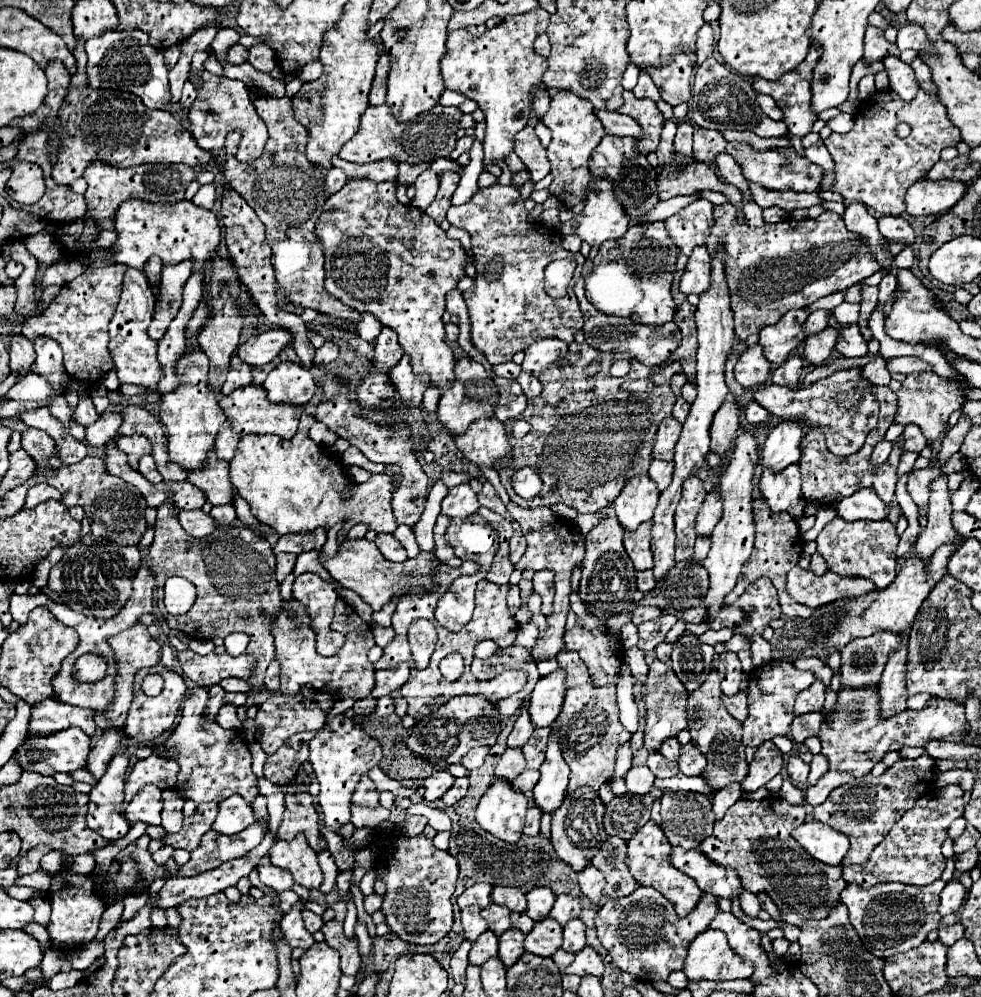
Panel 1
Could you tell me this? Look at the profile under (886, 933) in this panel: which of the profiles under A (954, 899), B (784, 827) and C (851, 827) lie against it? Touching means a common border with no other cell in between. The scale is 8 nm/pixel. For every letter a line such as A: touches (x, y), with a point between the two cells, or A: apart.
A: touches (939, 901)
B: touches (841, 892)
C: apart

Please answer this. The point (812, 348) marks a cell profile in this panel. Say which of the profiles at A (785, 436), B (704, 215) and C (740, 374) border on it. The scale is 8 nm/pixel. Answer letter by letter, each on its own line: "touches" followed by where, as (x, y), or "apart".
A: apart
B: apart
C: apart

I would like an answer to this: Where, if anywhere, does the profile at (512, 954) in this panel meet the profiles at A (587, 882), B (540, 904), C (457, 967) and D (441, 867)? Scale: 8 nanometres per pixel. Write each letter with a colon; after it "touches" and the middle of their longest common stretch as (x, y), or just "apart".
A: apart
B: apart
C: apart
D: apart

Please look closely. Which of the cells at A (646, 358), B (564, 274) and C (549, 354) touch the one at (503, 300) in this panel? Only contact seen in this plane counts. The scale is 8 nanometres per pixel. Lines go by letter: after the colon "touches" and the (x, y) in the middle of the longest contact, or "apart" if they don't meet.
A: touches (581, 313)
B: touches (544, 283)
C: touches (546, 338)

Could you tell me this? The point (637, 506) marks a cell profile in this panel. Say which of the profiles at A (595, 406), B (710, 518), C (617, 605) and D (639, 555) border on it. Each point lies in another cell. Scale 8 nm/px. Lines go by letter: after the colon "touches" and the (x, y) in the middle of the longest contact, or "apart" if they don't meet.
A: touches (625, 486)
B: apart
C: touches (617, 518)
D: touches (638, 527)

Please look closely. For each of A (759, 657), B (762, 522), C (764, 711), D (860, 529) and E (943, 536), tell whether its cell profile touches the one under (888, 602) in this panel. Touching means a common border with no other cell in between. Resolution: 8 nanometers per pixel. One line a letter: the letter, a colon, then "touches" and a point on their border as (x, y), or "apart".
A: touches (771, 649)
B: touches (803, 617)
C: touches (781, 659)
D: touches (888, 585)
E: touches (933, 553)

